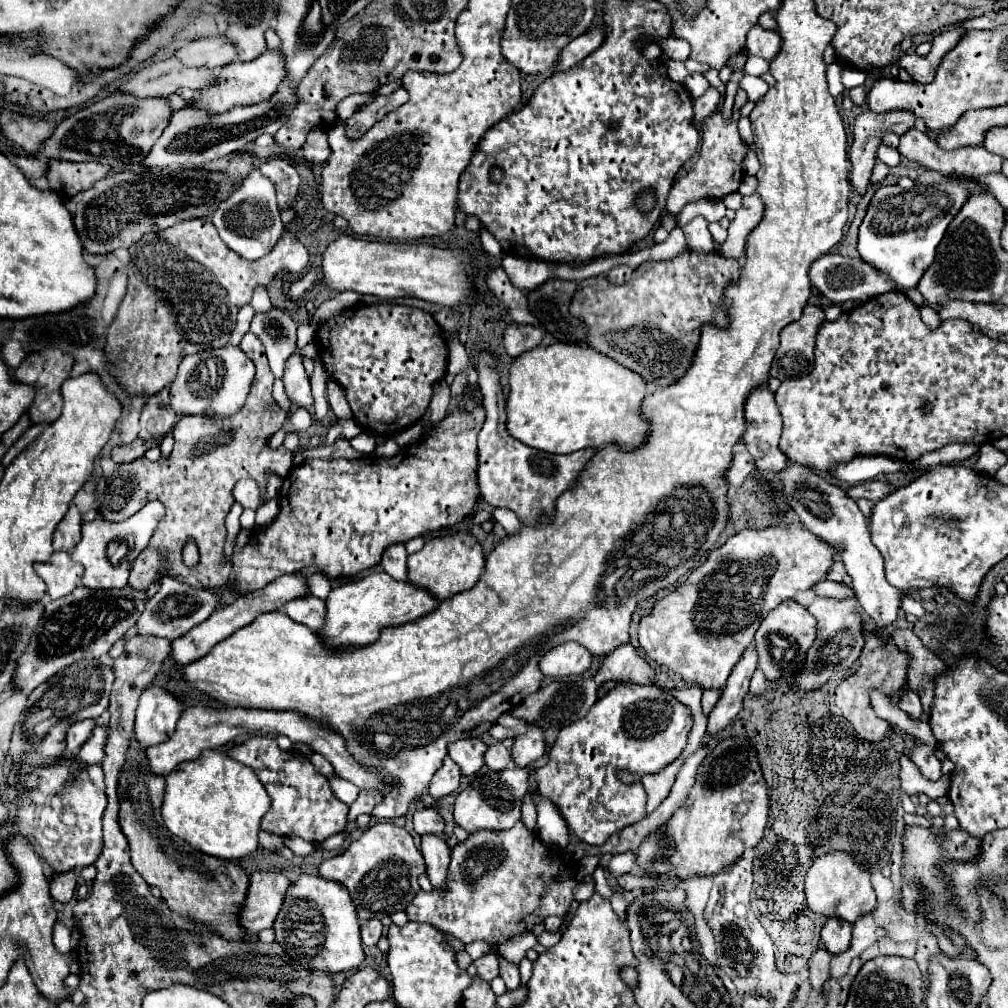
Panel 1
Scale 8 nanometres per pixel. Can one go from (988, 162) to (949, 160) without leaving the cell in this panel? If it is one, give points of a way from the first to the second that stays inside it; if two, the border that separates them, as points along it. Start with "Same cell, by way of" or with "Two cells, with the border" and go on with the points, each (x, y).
Same cell, by way of (966, 151)

